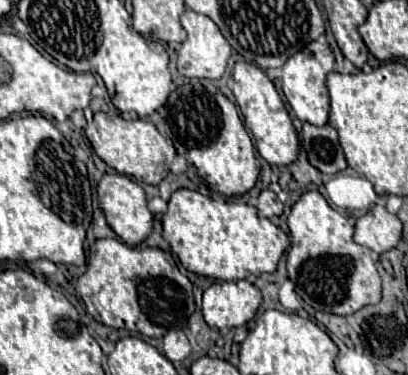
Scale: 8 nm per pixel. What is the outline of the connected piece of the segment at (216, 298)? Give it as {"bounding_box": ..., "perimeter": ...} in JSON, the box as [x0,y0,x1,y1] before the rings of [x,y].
{"bounding_box":[202,280,260,328],"perimeter":[[[246,280],[214,282],[204,290],[202,312],[210,328],[236,328],[256,316],[260,302],[260,290]]]}

